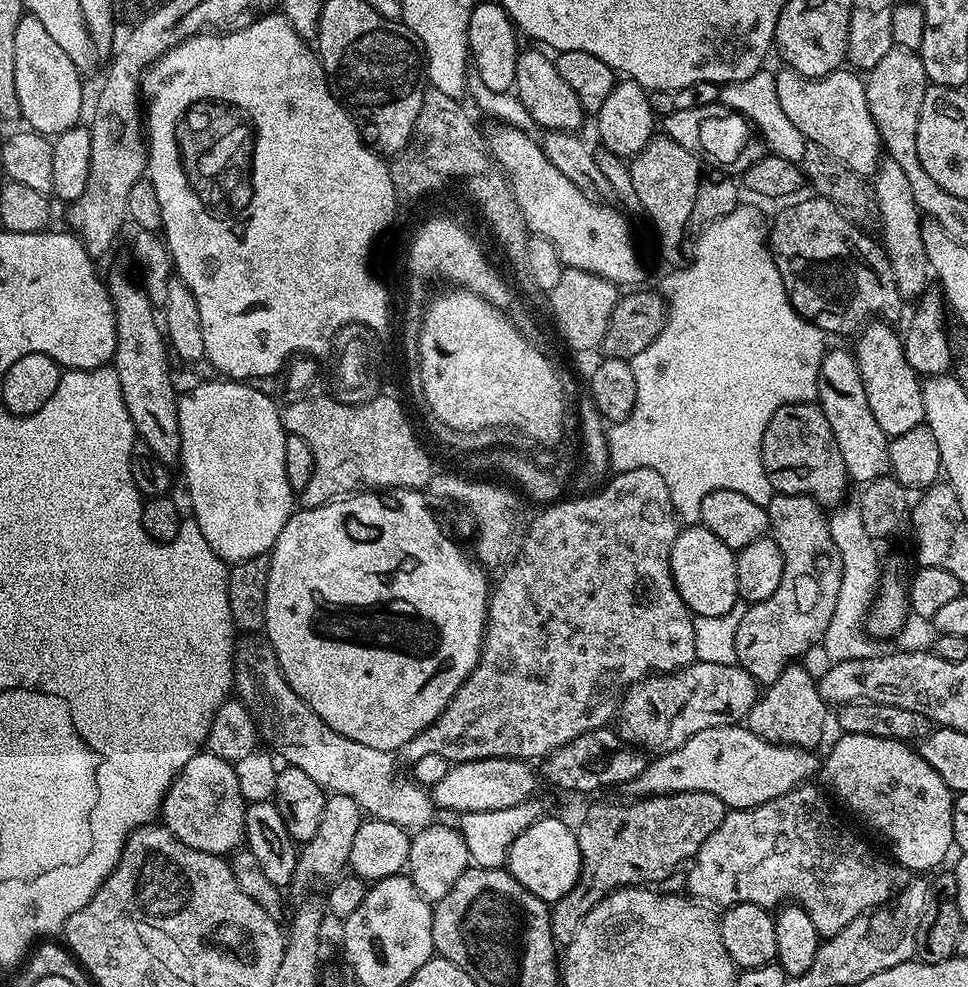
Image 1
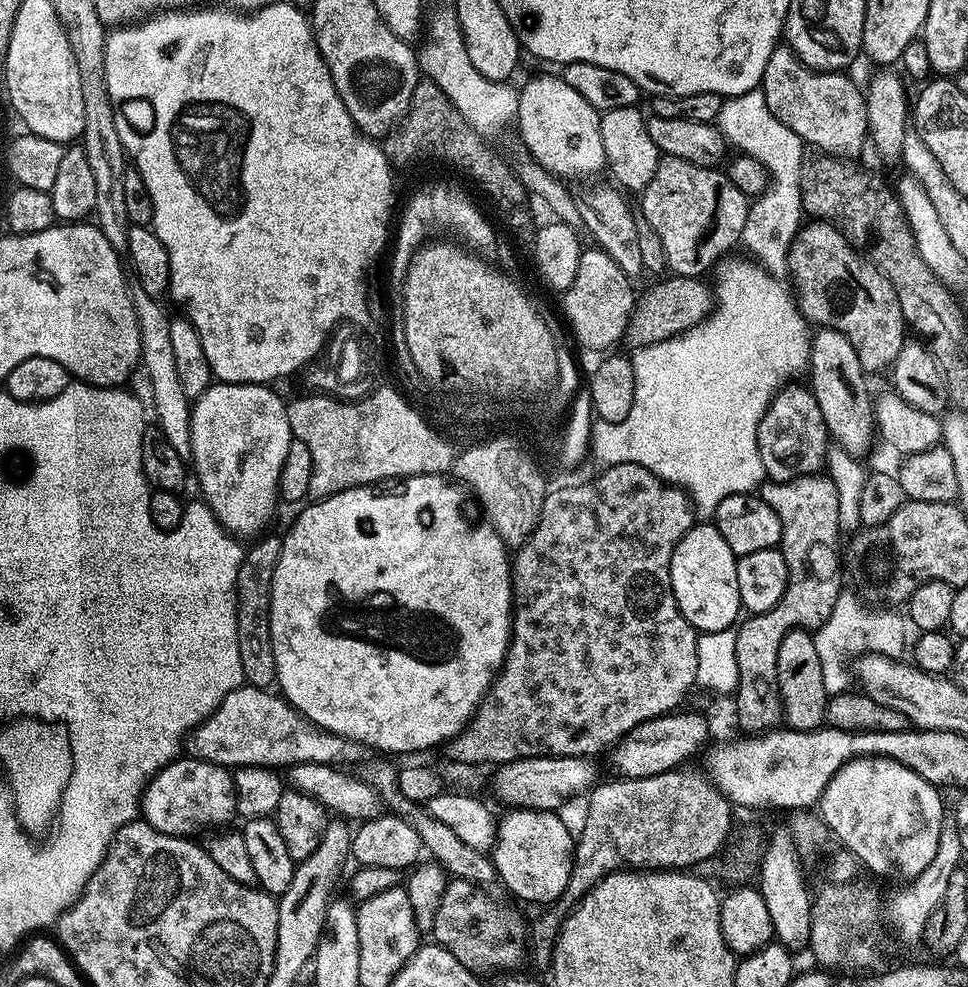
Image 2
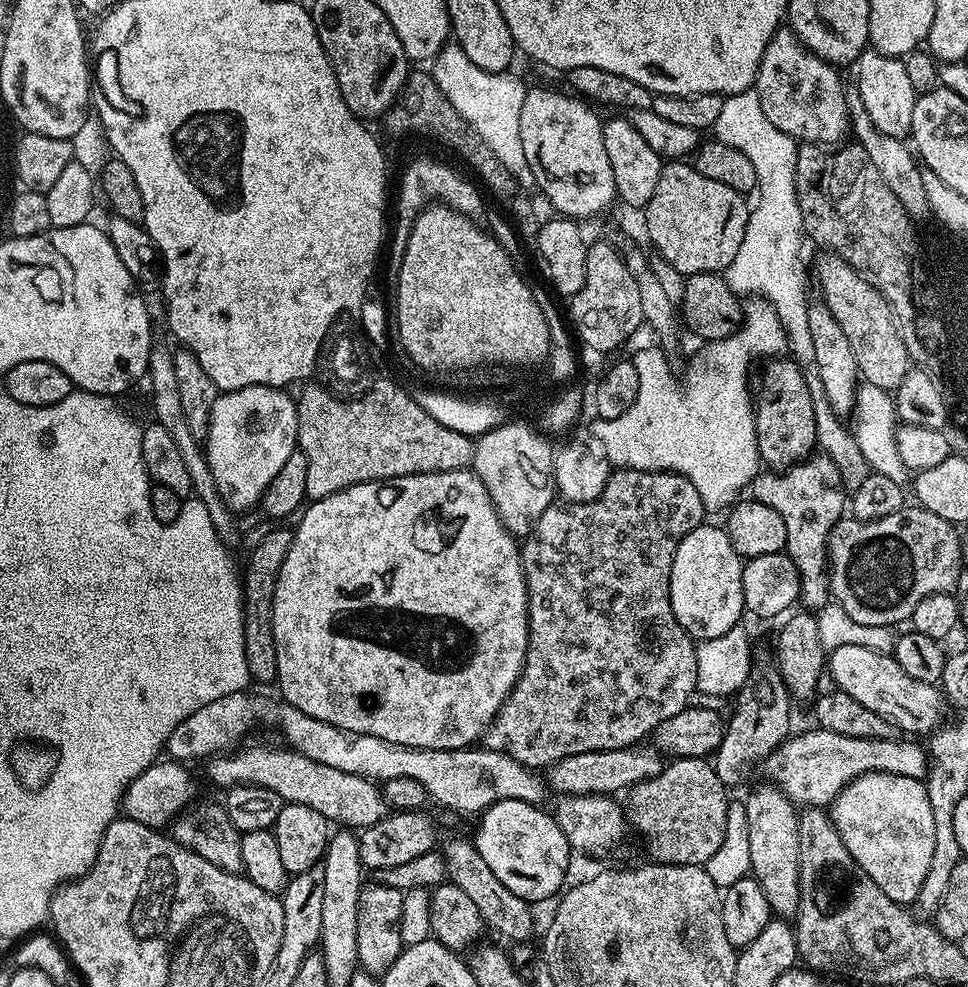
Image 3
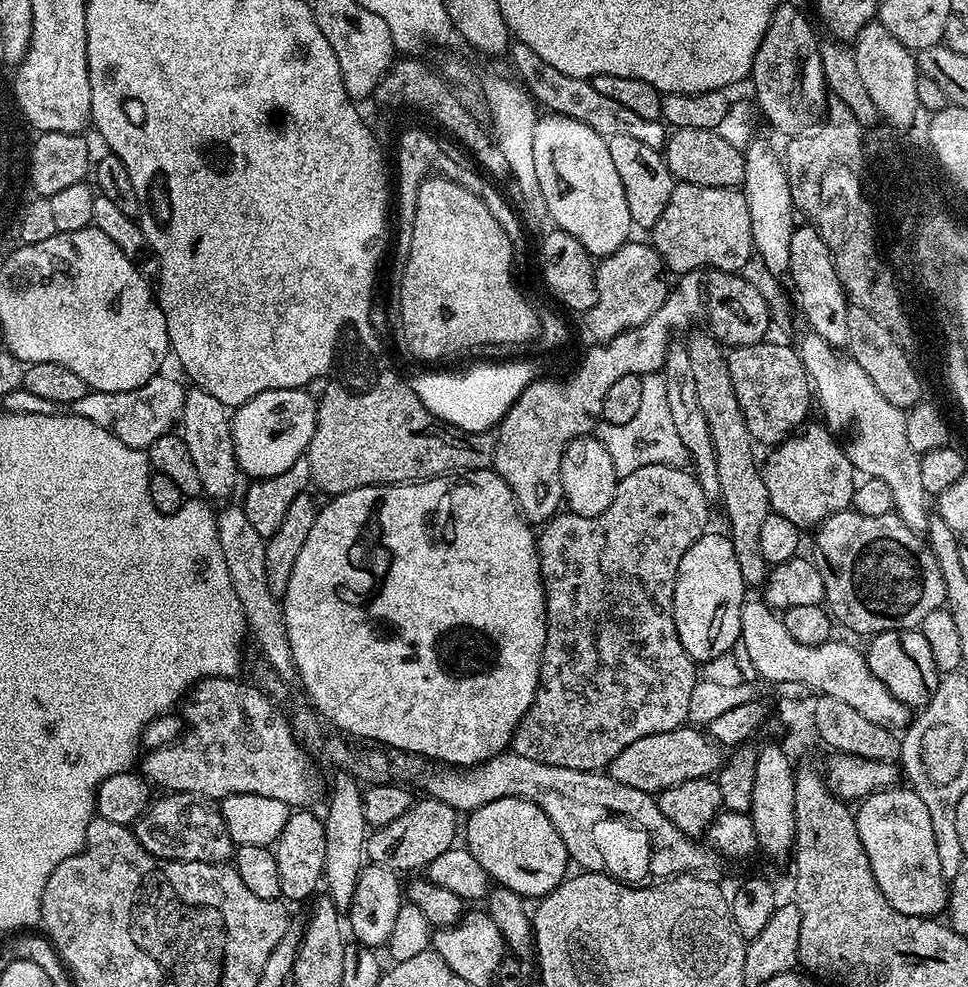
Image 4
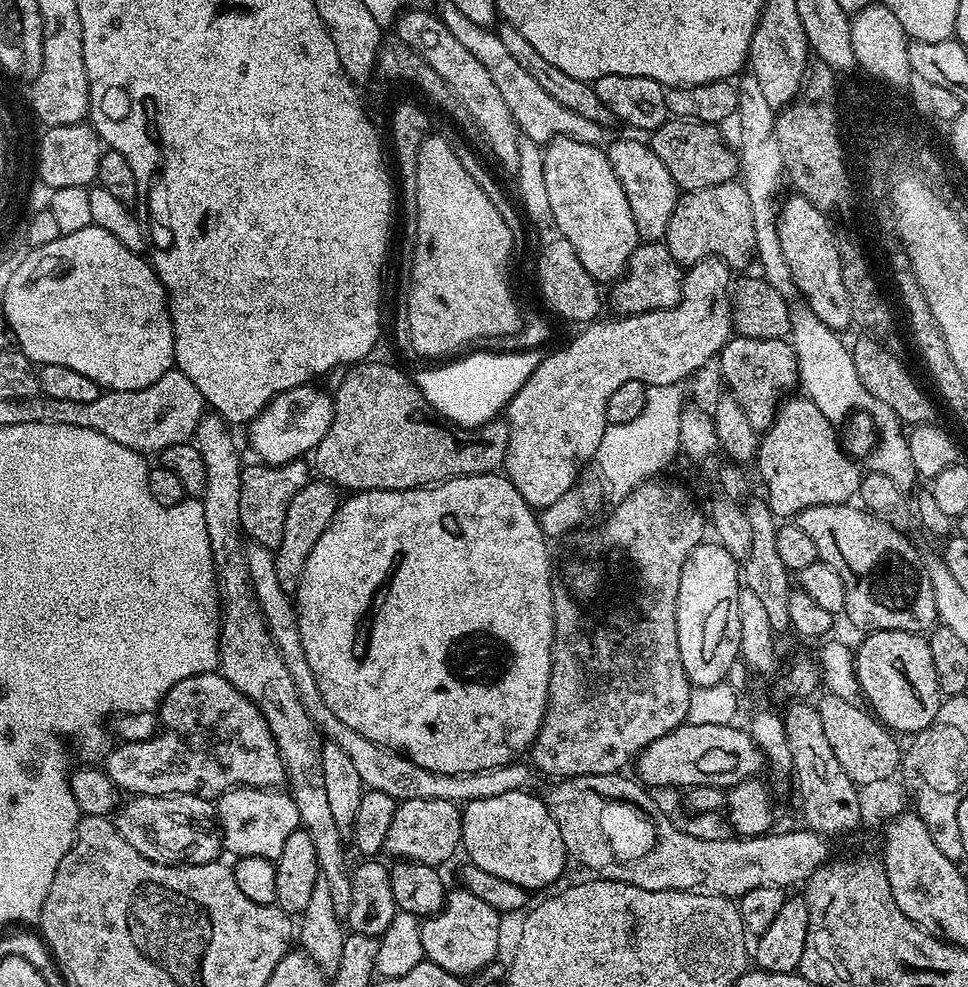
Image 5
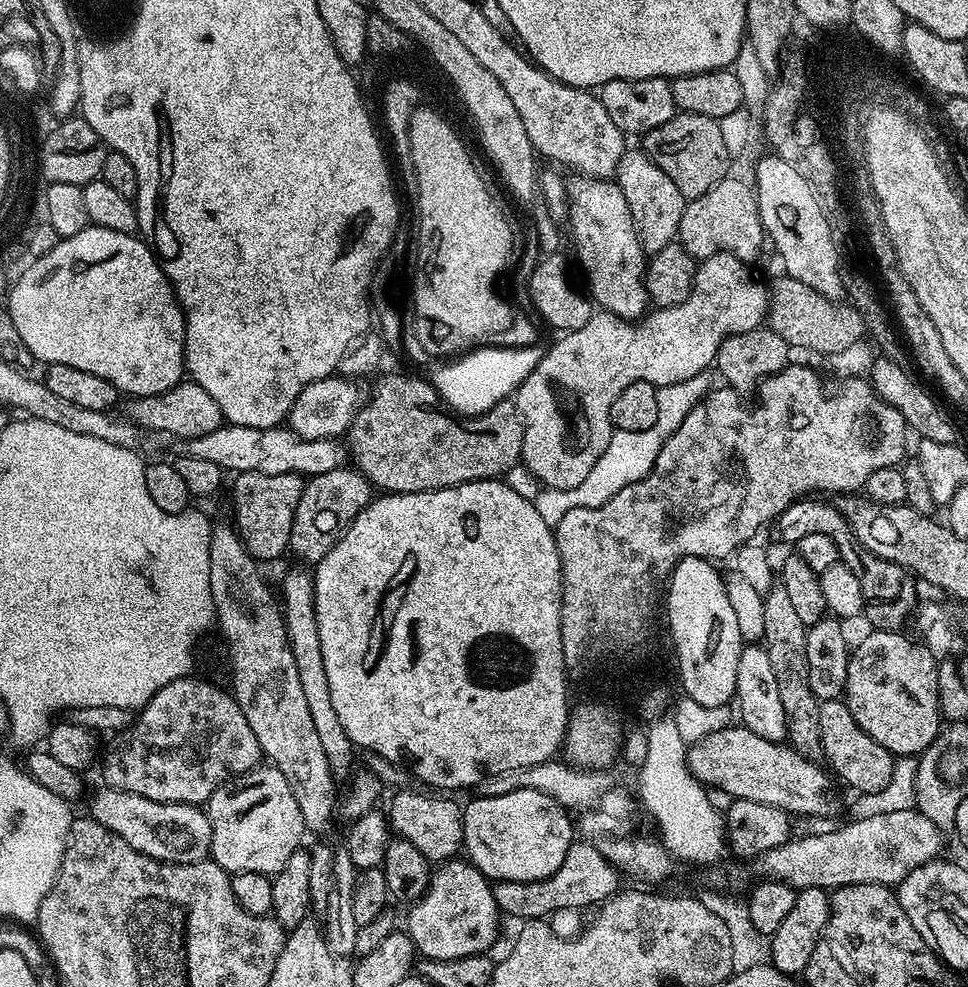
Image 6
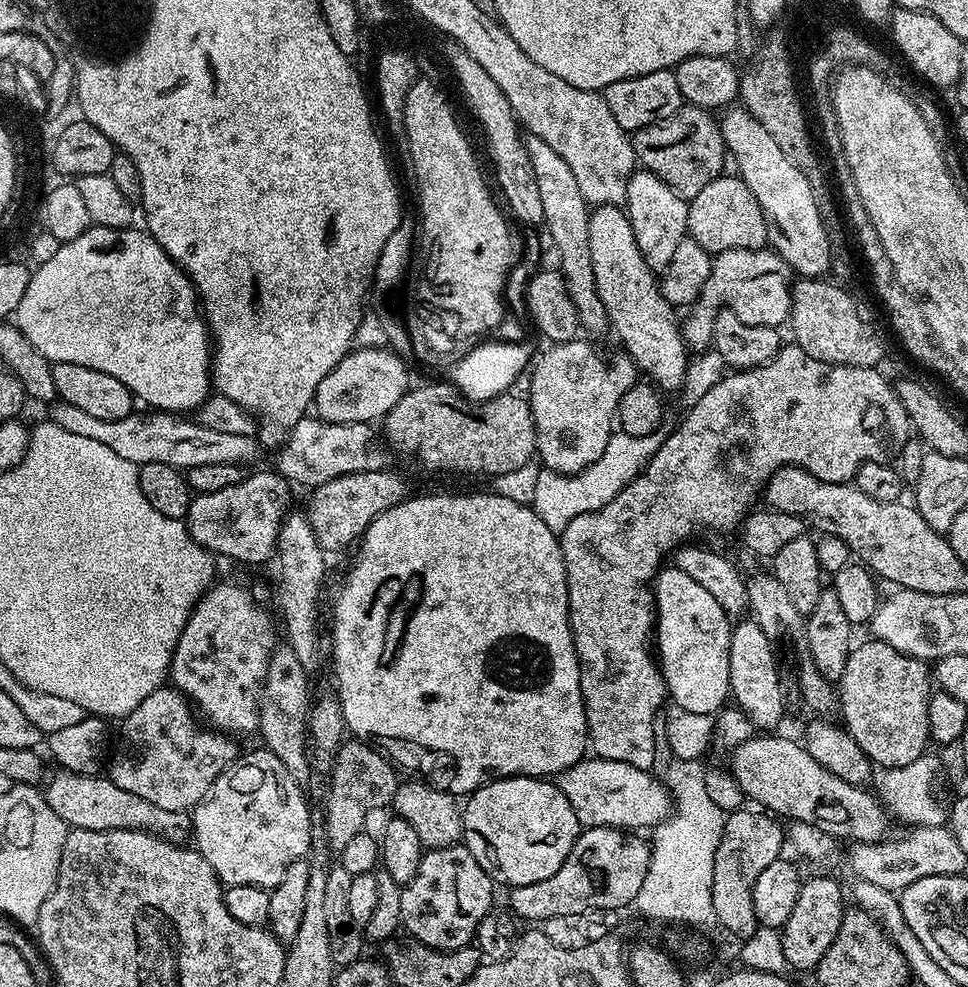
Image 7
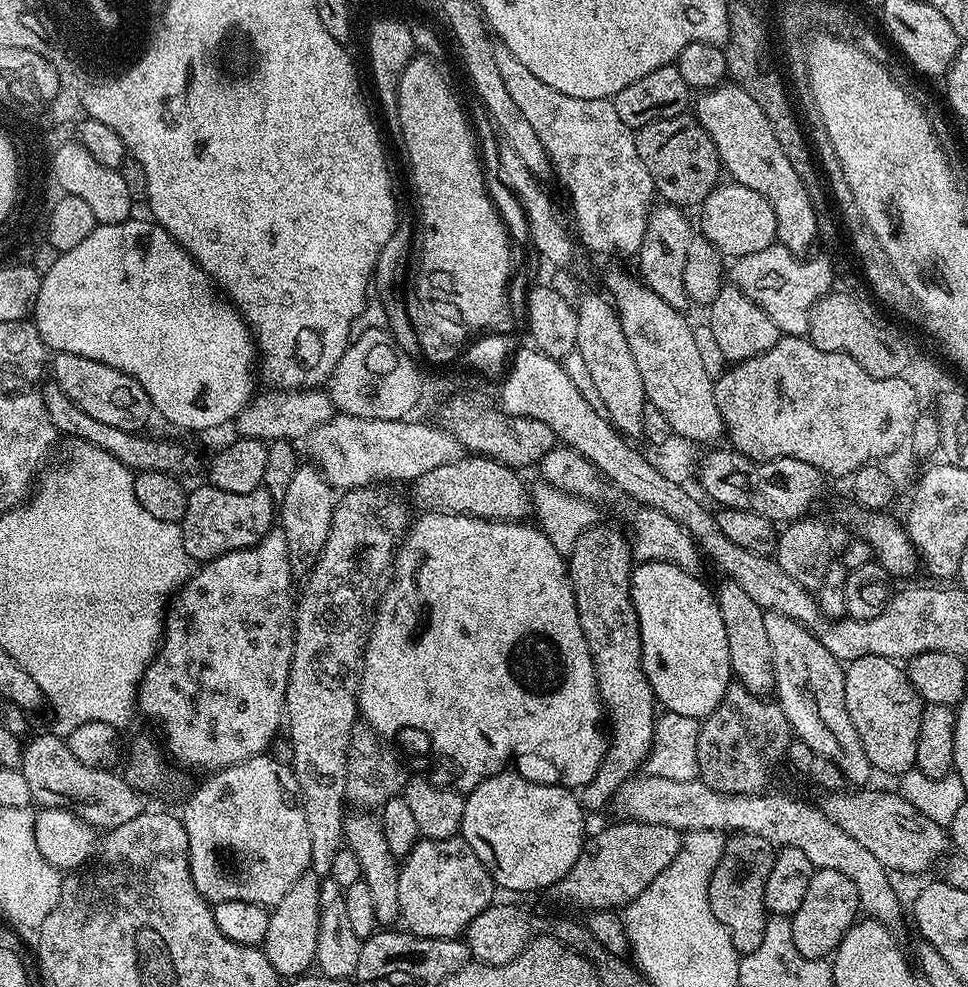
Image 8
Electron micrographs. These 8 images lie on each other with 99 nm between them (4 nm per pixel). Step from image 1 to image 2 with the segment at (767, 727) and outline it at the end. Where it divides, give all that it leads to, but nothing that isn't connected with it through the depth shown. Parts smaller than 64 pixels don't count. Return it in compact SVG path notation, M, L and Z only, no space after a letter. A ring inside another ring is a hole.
M795 628L793 632L786 634L786 638L782 638L782 646L778 650L782 720L794 732L812 732L825 723L829 694L822 682L822 667L812 637L811 631Z

